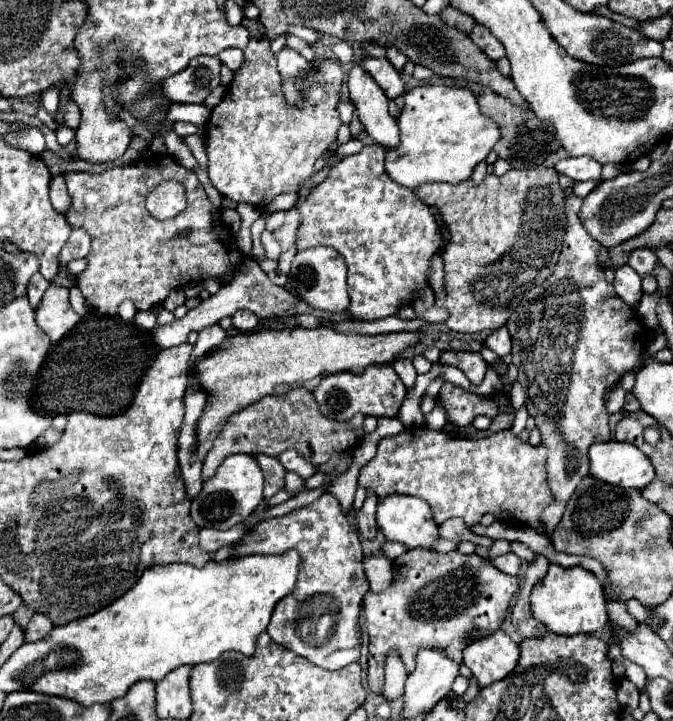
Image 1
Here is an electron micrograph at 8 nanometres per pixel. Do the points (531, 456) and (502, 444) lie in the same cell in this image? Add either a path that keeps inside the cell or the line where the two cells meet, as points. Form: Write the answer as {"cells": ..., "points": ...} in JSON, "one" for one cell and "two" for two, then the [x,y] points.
{"cells":"one","points":[[519,465]]}

